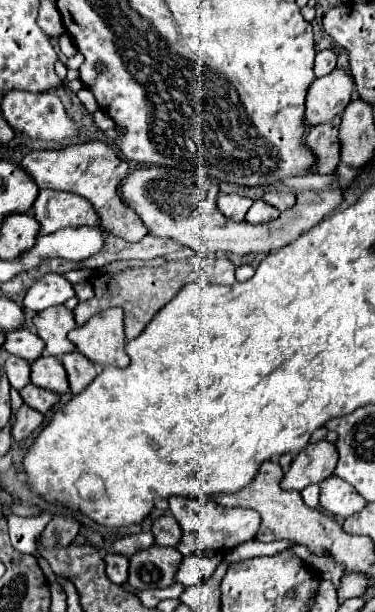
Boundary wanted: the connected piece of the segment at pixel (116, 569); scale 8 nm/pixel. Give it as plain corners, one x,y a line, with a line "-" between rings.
109,552
105,556
105,564
107,564
107,576
111,582
115,584
125,584
127,582
127,568
129,568
129,560
121,554
113,554

